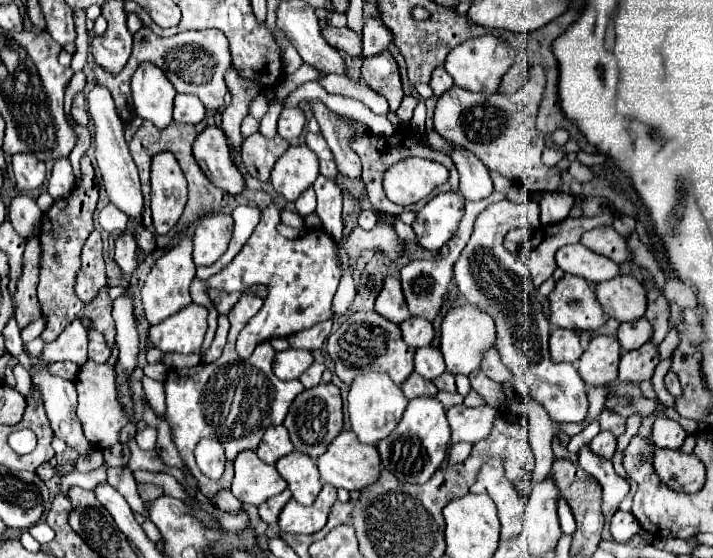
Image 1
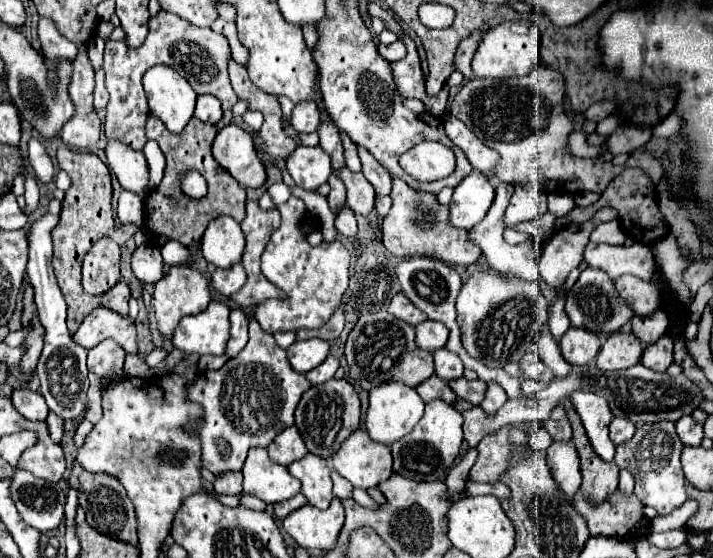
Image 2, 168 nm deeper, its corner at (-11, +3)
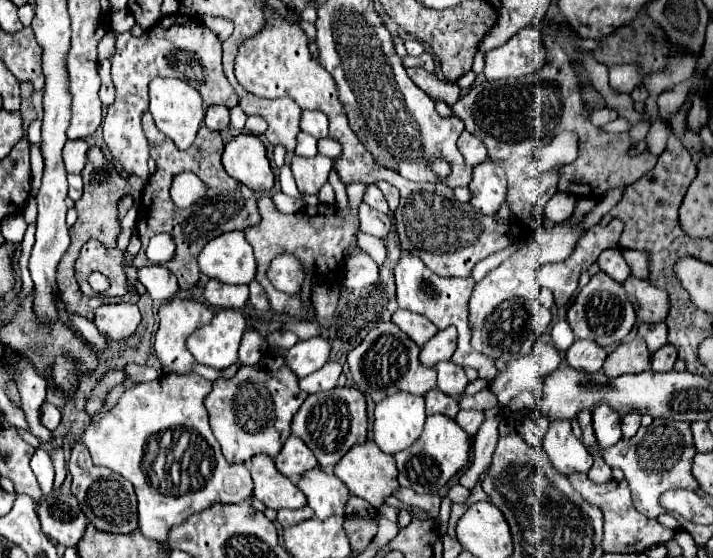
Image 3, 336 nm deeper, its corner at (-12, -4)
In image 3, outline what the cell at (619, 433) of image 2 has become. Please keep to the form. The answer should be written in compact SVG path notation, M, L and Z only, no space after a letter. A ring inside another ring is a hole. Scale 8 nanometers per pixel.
M626 415L622 419L622 437L624 439L630 439L640 427L640 417L638 415Z

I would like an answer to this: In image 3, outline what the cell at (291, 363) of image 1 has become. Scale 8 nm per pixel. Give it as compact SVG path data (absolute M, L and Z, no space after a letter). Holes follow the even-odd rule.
M324 337L298 341L292 349L286 353L286 365L298 375L306 377L314 371L318 371L330 355L330 343Z

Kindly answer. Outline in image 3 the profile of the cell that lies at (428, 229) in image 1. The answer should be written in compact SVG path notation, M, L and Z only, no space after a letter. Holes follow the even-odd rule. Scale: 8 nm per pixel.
M480 163L470 181L470 205L482 215L494 215L506 199L506 175L500 163Z

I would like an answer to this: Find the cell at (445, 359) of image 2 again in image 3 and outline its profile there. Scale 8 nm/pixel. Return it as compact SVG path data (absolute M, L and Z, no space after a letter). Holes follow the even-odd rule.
M440 361L436 365L436 371L438 371L438 389L446 395L460 395L464 391L464 387L468 385L468 379L466 379L466 373L464 373L464 367L460 365L454 365L452 361Z

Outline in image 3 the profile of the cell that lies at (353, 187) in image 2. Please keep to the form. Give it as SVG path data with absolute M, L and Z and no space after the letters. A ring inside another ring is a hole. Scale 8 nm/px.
M360 203L358 217L360 217L360 229L368 235L376 235L382 239L392 229L392 219L388 215L372 209L368 203Z

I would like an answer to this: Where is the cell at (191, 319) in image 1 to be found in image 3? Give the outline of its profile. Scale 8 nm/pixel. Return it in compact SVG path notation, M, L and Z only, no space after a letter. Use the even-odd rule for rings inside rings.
M218 309L212 321L194 331L186 347L194 359L214 369L226 369L238 361L238 345L246 329L246 319L236 309Z

